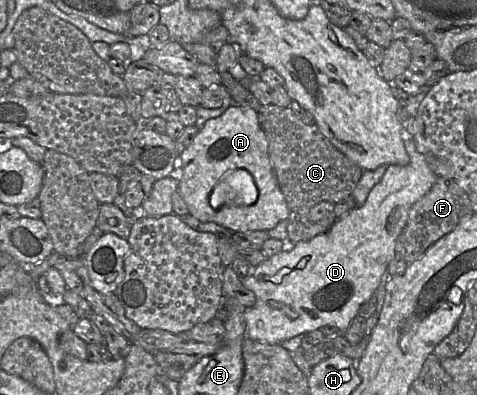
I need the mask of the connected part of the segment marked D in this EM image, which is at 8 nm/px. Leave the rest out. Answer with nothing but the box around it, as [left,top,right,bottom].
[241,137,438,344]

